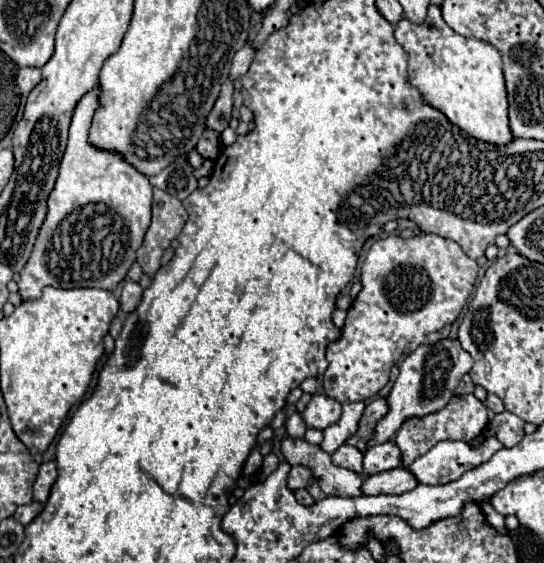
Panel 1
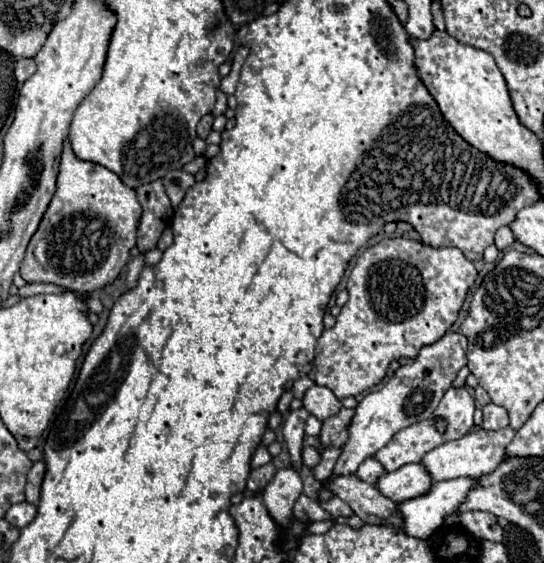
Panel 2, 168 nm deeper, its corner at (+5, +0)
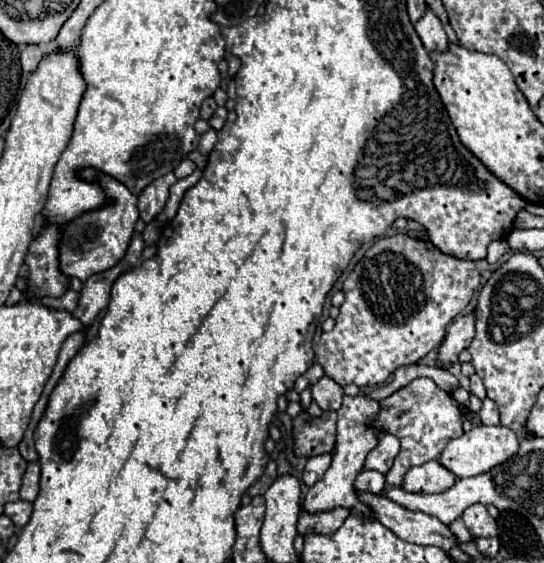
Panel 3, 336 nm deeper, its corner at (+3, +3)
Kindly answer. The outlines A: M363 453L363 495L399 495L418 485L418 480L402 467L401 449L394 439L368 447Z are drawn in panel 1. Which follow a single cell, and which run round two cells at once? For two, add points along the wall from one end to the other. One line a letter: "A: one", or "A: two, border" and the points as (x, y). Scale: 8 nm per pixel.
A: two, border (401, 467), (393, 467), (364, 476)

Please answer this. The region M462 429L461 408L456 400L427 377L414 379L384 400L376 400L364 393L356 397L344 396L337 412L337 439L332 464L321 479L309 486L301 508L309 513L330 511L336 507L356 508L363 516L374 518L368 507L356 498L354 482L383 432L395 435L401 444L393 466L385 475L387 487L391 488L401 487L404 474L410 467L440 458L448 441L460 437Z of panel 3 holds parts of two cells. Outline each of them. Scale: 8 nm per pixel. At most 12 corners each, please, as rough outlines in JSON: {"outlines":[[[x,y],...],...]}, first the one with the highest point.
{"outlines":[[[427,377],[381,402],[376,423],[401,444],[385,475],[437,460],[463,434],[456,400]],[[344,396],[332,464],[309,486],[309,513],[356,508],[354,482],[383,435],[381,400]]]}

